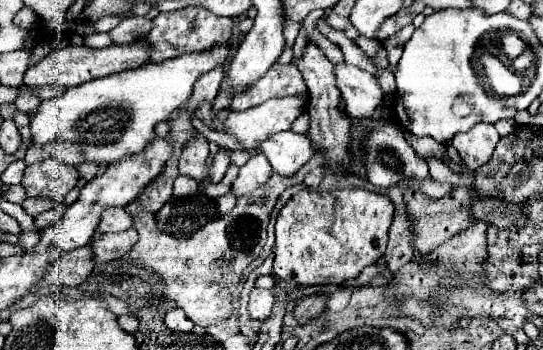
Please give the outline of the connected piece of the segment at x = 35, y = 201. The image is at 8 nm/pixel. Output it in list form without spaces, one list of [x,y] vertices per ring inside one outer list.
[[[26,198],[24,202],[22,202],[22,206],[24,206],[24,210],[30,214],[30,216],[38,216],[38,214],[42,214],[42,212],[46,212],[46,210],[52,210],[54,206],[58,206],[54,200],[46,200],[46,198]]]

